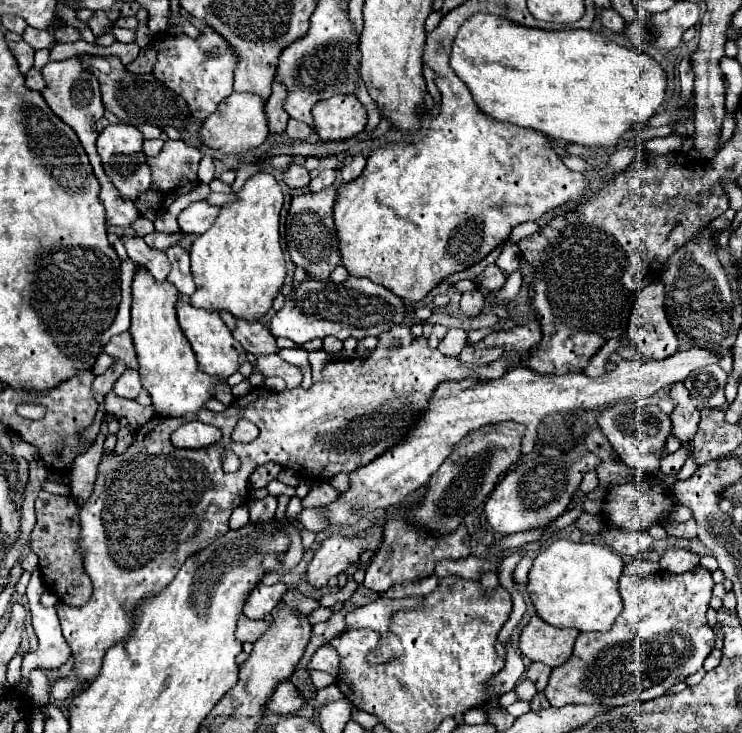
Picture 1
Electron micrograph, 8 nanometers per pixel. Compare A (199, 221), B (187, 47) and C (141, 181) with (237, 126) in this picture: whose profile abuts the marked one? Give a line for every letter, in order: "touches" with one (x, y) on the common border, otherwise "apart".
A: apart
B: touches (218, 105)
C: apart

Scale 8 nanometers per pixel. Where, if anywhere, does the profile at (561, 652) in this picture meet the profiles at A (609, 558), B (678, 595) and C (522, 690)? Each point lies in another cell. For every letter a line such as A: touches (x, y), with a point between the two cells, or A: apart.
A: touches (556, 625)
B: touches (570, 655)
C: apart

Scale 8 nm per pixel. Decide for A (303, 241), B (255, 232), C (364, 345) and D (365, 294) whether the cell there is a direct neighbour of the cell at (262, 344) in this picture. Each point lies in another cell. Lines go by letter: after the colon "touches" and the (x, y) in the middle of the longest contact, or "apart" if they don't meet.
A: apart
B: touches (247, 320)
C: apart
D: touches (271, 332)

